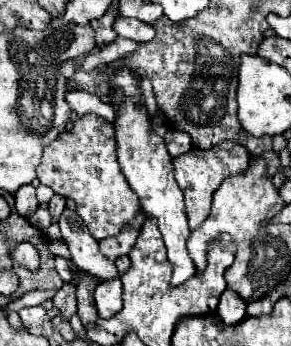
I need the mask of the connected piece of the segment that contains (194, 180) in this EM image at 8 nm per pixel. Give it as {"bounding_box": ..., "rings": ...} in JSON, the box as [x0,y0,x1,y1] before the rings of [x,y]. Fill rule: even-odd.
{"bounding_box":[172,142,249,230],"rings":[[[221,142],[219,146],[213,146],[209,150],[201,148],[191,148],[189,152],[175,157],[172,160],[174,174],[179,187],[184,193],[185,206],[187,206],[187,218],[189,218],[189,228],[195,230],[211,210],[211,198],[213,192],[219,188],[219,184],[233,174],[241,174],[249,166],[249,152],[245,146],[237,142]]]}

